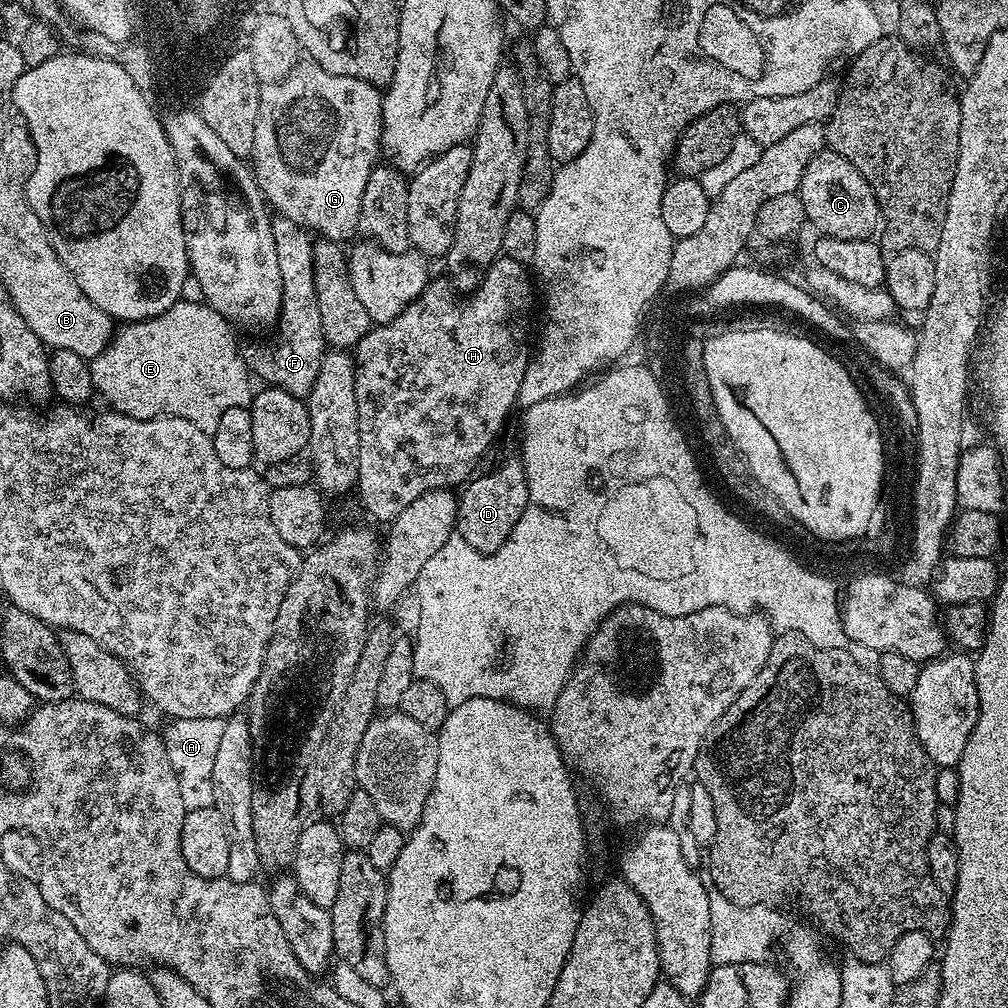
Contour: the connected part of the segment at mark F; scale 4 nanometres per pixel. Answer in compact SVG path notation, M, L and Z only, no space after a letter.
M279 214L272 216L272 233L282 270L282 306L274 329L276 341L273 342L272 349L244 344L242 353L253 377L261 376L265 385L286 390L286 394L306 398L314 386L314 378L318 378L318 366L322 366L326 351L322 314L318 314L318 298L314 294L314 240L307 228L301 228L293 220L287 220Z

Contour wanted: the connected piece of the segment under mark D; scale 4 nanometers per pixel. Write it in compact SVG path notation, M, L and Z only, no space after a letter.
M523 459L504 460L497 468L484 472L480 477L469 479L463 485L456 502L455 535L464 539L473 553L493 552L510 538L510 530L522 518L522 510L528 505L528 479Z

